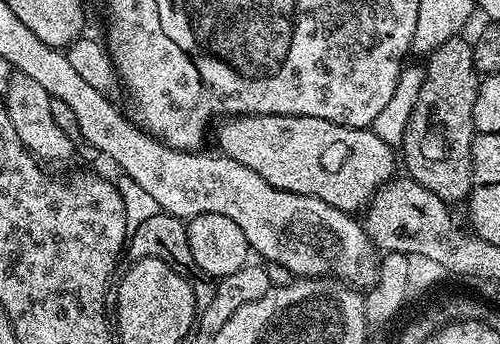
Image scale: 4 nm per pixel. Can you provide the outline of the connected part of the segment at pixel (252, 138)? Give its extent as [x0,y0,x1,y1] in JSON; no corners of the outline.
[216,115,397,212]

